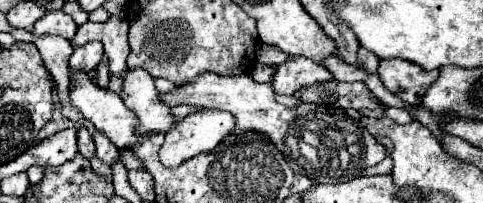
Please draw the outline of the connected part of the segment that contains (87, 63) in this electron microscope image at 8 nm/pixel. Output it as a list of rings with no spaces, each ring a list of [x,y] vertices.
[[[93,41],[93,43],[87,43],[83,47],[77,47],[71,55],[69,65],[73,71],[89,73],[99,65],[101,57],[103,57],[103,45],[99,41]]]

